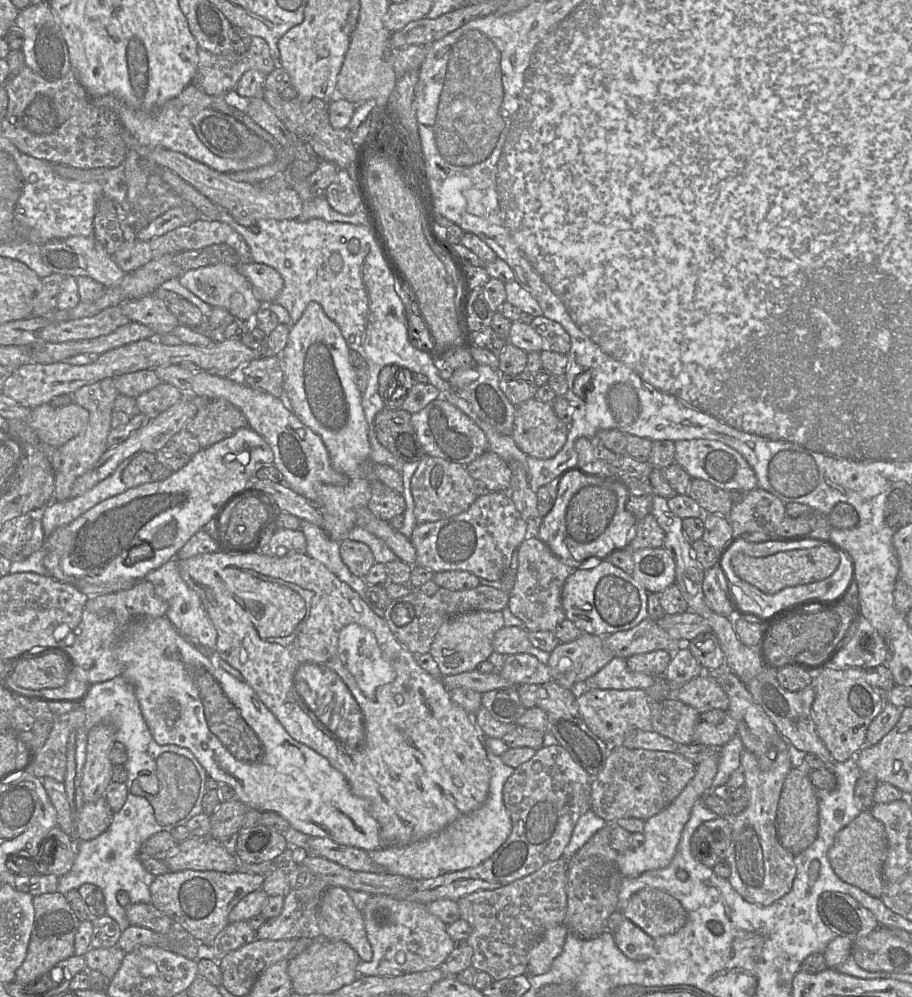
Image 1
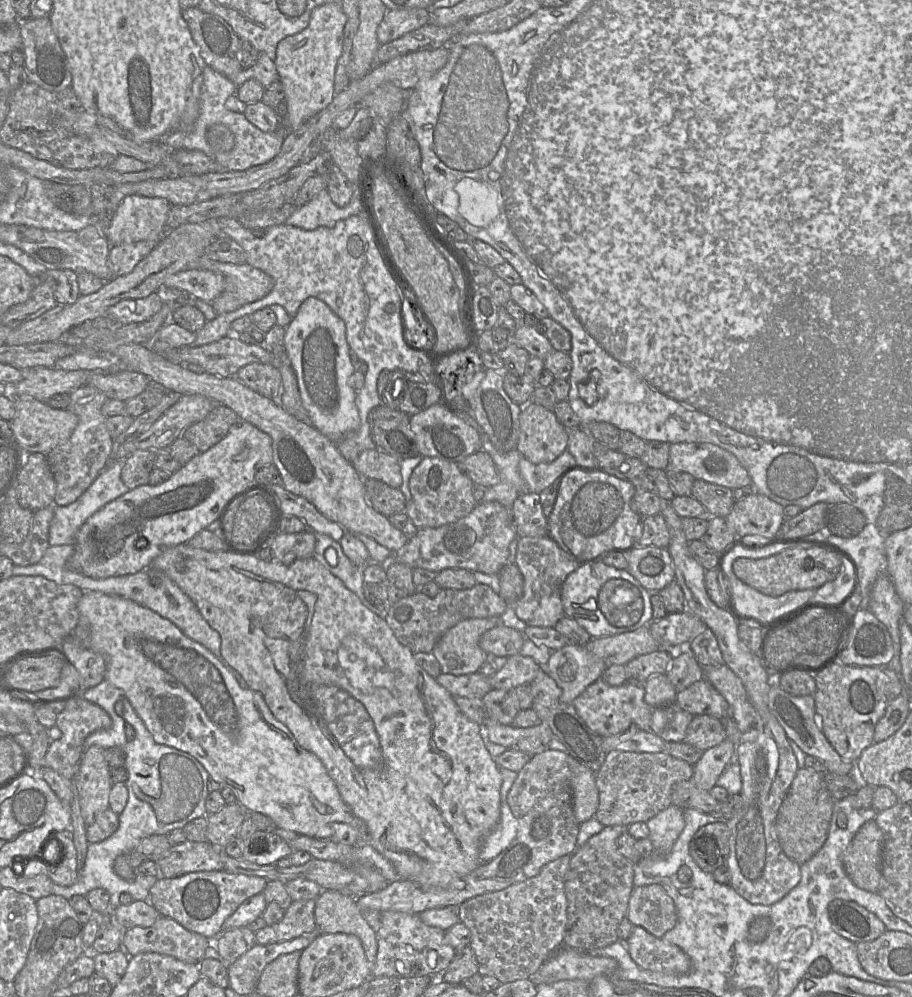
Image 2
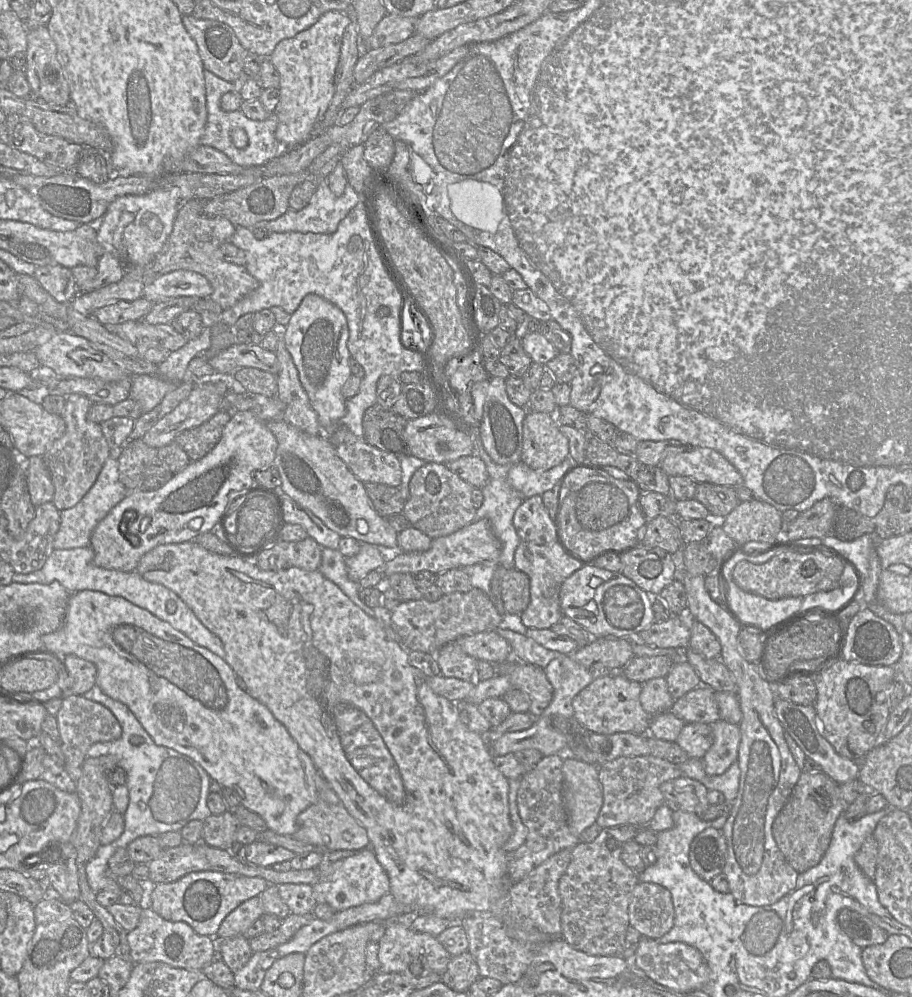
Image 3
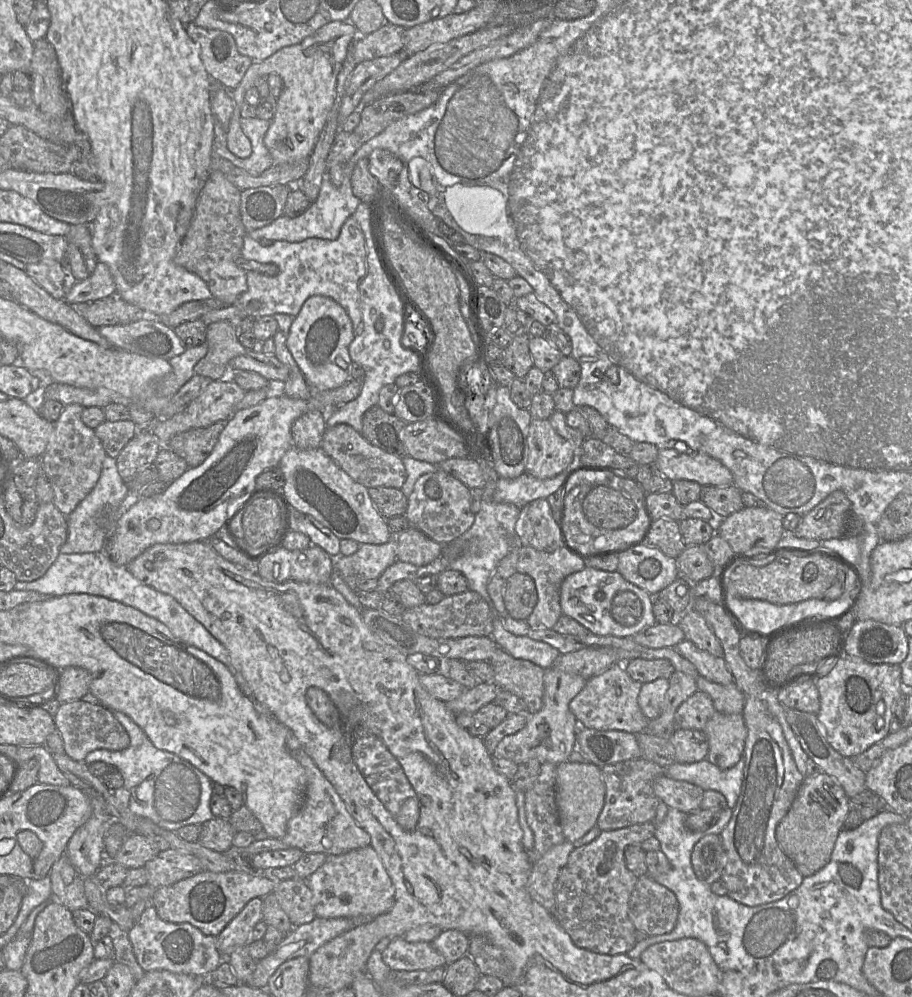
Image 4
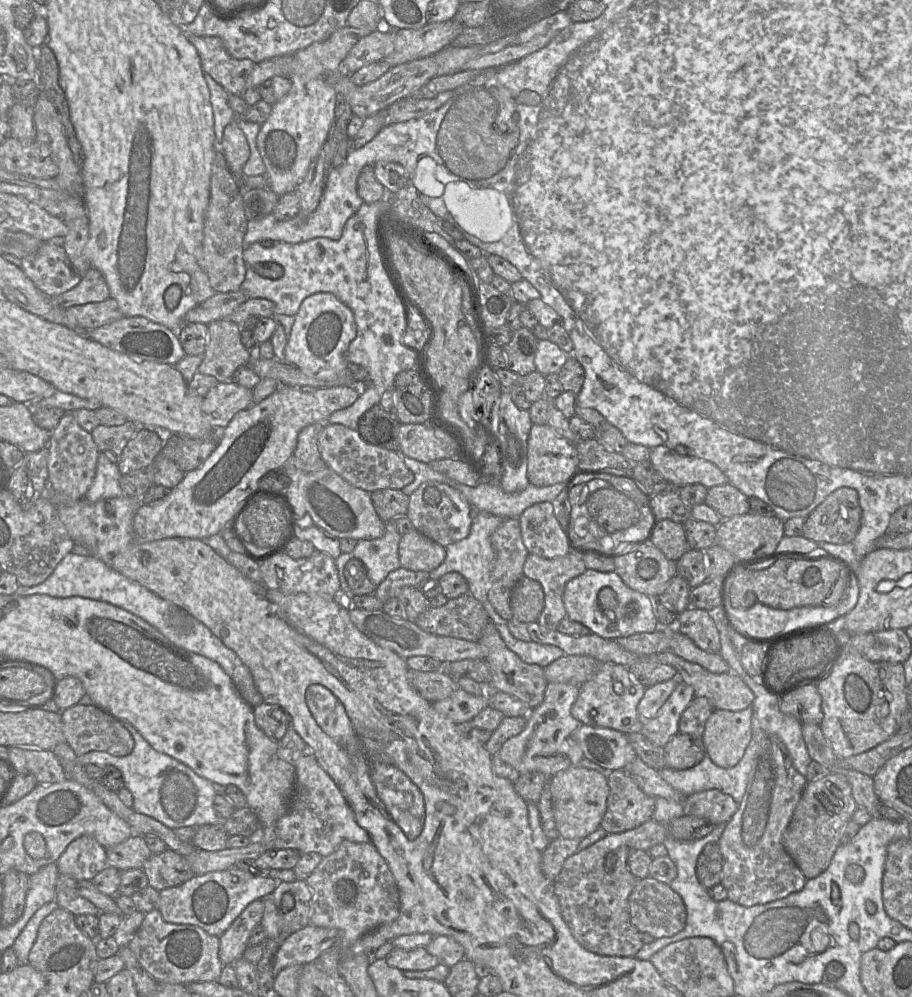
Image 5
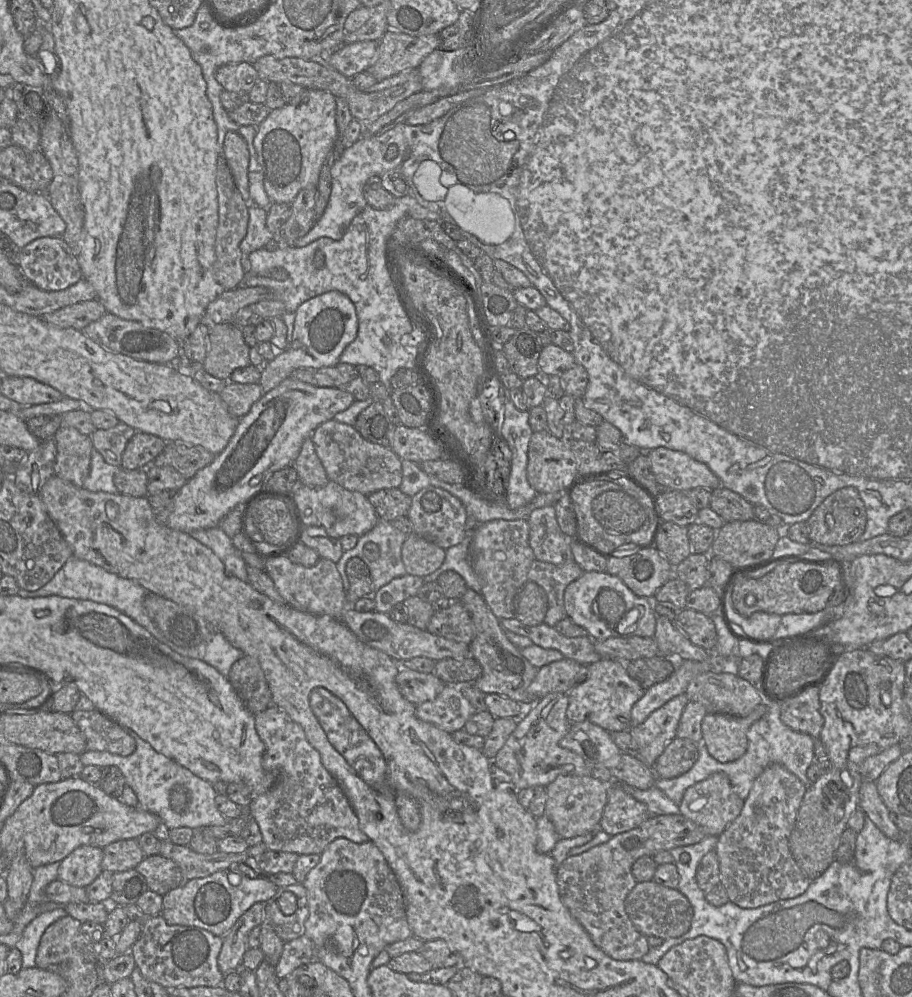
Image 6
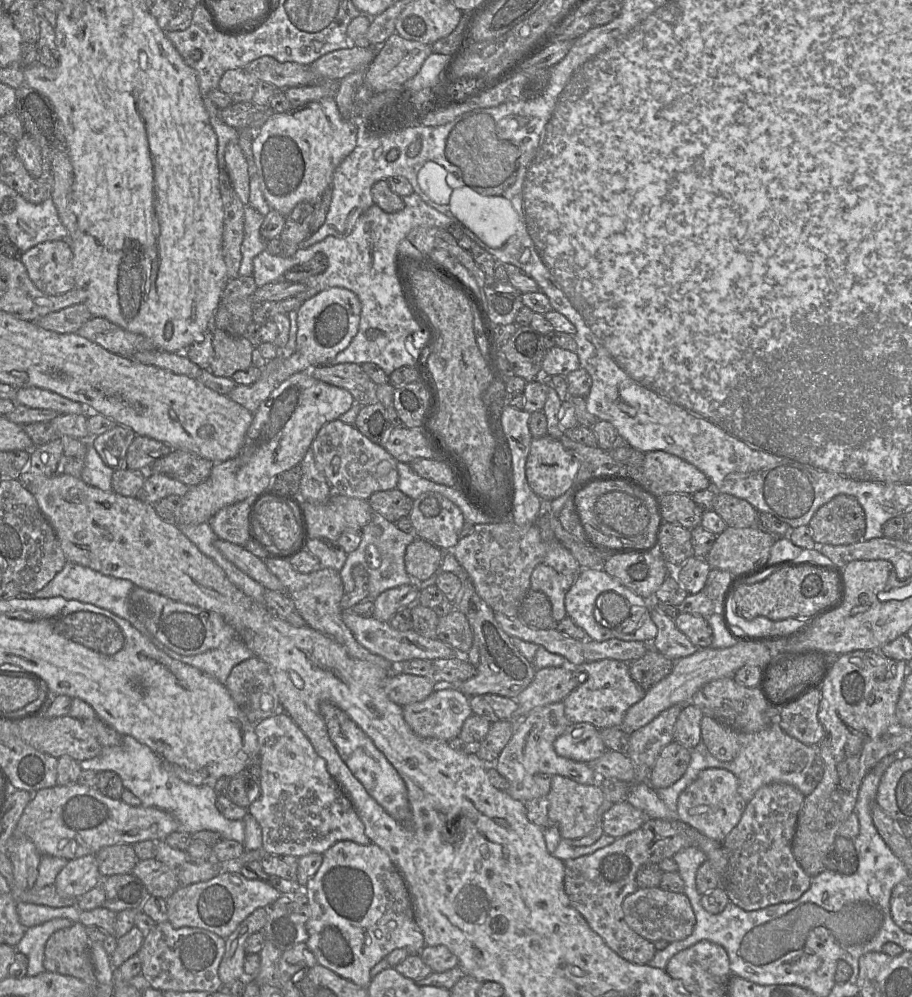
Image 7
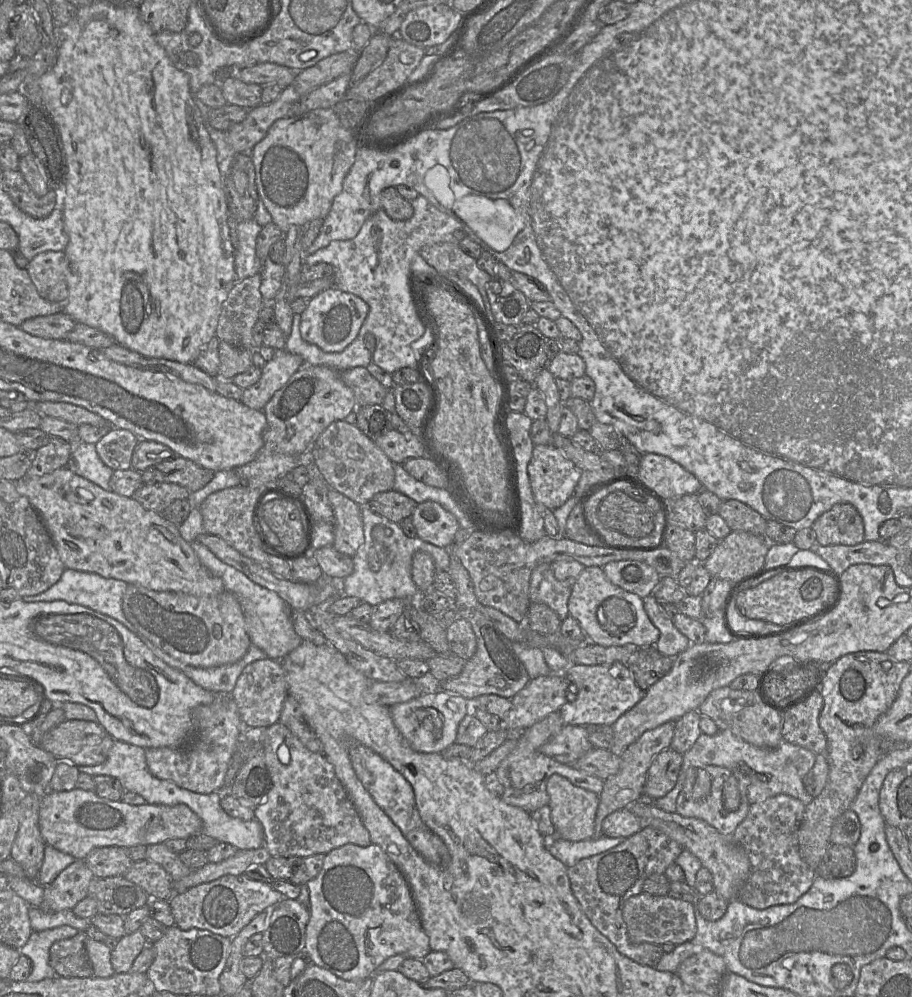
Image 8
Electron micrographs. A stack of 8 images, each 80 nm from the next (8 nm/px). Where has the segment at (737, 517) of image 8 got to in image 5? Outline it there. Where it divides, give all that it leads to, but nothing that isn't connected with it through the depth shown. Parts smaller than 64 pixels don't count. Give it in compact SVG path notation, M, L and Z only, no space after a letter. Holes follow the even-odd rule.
M729 483L708 488L704 503L713 508L722 519L750 512L749 498Z

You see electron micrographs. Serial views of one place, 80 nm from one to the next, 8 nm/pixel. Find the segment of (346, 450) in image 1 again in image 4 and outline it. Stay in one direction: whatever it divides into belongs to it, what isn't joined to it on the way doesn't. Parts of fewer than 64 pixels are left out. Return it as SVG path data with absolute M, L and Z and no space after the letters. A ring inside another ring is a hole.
M313 295L295 316L286 345L309 386L314 391L326 391L352 380L348 368L352 362L349 345L353 339L353 325L346 310L330 297Z

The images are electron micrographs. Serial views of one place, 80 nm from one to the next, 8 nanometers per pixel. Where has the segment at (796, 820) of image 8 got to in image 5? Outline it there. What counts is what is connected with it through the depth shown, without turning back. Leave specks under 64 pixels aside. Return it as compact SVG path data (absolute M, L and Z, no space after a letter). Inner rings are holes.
M777 738L762 740L762 746L753 761L743 798L718 841L722 854L721 883L727 890L728 899L744 906L765 904L782 899L804 887L807 878L784 849L782 835L791 821L807 782L807 778L794 768L785 748Z

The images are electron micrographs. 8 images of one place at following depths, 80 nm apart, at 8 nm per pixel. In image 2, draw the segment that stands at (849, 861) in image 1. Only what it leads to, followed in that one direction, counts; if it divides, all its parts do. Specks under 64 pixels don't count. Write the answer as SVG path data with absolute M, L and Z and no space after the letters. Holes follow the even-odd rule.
M874 819L865 822L842 854L842 863L853 883L878 892L884 836Z

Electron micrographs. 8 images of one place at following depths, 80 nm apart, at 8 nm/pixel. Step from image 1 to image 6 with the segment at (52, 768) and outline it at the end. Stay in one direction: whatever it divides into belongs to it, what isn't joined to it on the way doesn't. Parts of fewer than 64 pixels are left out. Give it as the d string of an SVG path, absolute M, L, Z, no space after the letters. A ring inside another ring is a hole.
M97 709L74 710L71 717L86 740L86 751L107 751L129 756L135 751L135 741L125 728Z

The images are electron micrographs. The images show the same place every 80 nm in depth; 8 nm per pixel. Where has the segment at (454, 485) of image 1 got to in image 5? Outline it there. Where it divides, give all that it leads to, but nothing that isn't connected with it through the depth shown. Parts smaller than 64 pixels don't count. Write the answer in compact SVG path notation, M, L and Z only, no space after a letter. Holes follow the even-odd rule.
M434 481L423 482L409 496L406 517L416 531L443 547L467 537L473 523L470 516L470 504L464 496L451 486Z

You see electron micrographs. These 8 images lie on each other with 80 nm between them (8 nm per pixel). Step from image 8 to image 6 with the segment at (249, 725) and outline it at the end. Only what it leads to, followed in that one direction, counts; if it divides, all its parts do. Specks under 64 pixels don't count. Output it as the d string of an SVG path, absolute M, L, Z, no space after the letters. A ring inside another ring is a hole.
M249 656L238 659L231 667L228 680L252 714L273 706L271 691L256 659Z

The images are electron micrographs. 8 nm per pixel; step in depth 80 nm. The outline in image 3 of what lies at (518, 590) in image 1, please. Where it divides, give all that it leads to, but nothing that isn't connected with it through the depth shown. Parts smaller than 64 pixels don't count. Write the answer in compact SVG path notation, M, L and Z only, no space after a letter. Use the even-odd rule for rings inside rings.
M521 541L514 554L513 566L524 572L530 580L530 602L520 619L527 628L550 629L562 617L560 588L562 583L588 565L568 553L559 541L547 545L536 545Z

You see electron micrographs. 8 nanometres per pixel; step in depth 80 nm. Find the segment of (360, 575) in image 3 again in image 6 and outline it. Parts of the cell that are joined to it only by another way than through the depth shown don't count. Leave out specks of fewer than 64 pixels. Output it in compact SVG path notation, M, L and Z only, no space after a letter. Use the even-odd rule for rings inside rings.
M378 519L377 524L369 532L359 536L356 546L344 551L336 568L341 576L345 593L350 584L346 575L346 564L354 557L360 558L368 567L372 582L373 594L392 579L407 574L401 558L401 549L409 534L403 533L383 519ZM367 543L377 544L380 549L379 558L375 561L367 559L363 553Z

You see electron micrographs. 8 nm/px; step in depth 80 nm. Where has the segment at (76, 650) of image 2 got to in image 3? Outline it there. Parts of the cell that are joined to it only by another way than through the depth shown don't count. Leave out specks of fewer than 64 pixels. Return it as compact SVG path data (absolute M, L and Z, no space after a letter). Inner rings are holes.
M72 654L61 658L69 676L69 691L65 694L83 695L96 685L97 668L92 662Z

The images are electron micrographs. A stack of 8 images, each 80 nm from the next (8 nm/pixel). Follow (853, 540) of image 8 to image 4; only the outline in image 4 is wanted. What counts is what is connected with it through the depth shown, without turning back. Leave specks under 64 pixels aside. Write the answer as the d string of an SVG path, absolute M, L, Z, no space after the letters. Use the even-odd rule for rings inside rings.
M834 491L811 511L802 515L794 535L817 541L844 537L844 520L851 511L847 495Z

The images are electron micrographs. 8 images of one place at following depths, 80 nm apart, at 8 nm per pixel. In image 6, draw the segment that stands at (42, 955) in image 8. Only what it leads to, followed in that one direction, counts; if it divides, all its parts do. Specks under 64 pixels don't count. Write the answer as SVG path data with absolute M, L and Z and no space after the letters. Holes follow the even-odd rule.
M59 908L43 912L25 927L21 939L15 945L15 948L21 952L23 968L36 966L37 950L43 933L51 924L66 915L67 913Z

